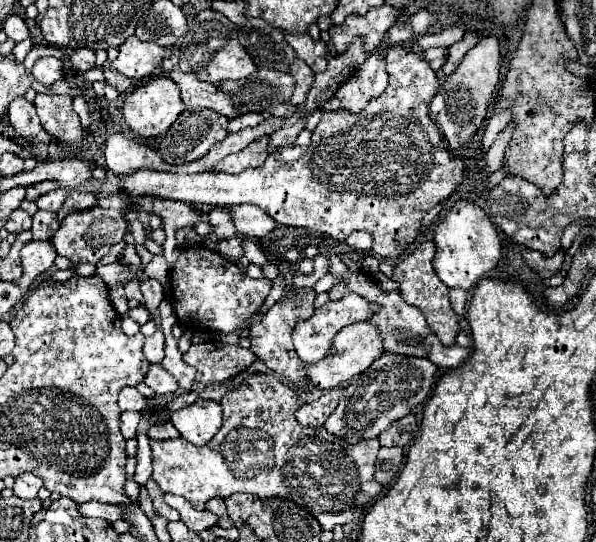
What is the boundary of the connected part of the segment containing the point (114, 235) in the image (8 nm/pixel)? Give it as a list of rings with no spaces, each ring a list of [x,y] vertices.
[[[94,206],[90,210],[82,210],[82,212],[74,212],[70,216],[66,216],[58,228],[58,232],[54,234],[52,242],[58,250],[60,256],[66,256],[72,262],[90,262],[96,264],[100,258],[104,258],[110,248],[114,244],[118,244],[122,240],[122,236],[126,234],[126,220],[124,220],[124,212],[114,210],[114,208],[100,208]]]

